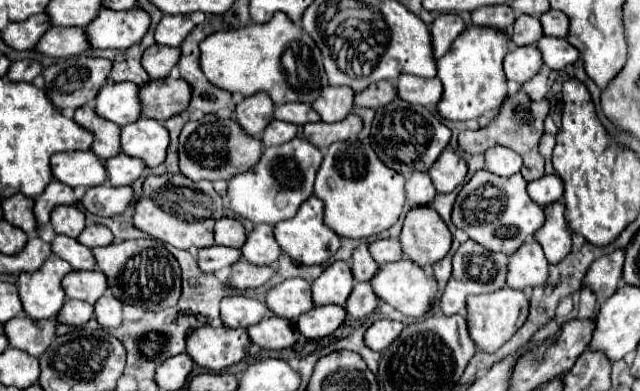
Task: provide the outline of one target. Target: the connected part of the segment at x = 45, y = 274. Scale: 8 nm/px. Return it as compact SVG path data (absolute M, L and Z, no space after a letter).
M52 255L38 271L20 273L18 291L28 317L50 319L62 309L66 293L60 281L70 271L72 271L72 265Z

